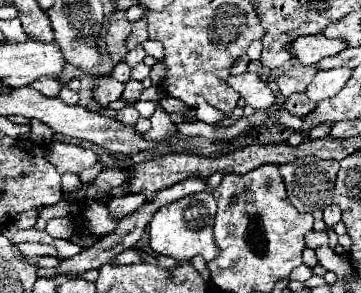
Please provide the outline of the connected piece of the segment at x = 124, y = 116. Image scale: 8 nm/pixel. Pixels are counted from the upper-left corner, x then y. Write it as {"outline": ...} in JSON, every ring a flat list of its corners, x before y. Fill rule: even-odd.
{"outline":[[126,106,126,108,120,108,118,110,118,120,120,122,124,122,124,124,136,124,136,120,138,120,138,112,136,112,136,108,134,106]]}

